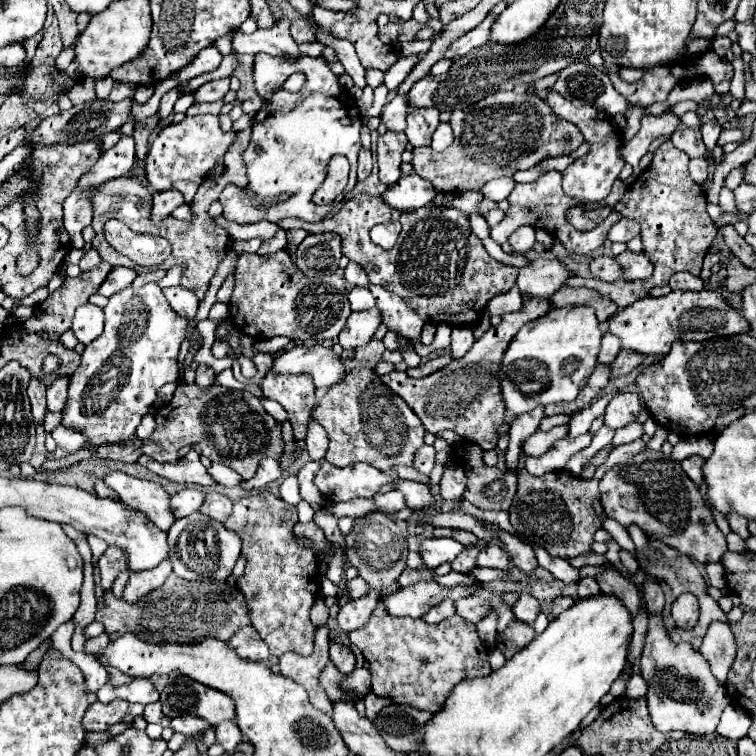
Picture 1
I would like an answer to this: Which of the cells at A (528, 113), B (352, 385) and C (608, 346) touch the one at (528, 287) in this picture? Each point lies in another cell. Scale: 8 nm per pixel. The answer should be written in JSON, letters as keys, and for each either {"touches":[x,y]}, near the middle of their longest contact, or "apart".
{"A":"apart","B":"apart","C":"apart"}

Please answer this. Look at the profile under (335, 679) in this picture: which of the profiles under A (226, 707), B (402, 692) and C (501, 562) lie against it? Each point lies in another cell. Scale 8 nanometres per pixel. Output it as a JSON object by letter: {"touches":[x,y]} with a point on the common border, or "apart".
{"A":"apart","B":"apart","C":"apart"}

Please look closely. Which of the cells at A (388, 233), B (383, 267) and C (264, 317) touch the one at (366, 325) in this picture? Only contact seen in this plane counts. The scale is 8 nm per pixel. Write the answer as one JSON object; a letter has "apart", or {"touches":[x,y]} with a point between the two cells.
{"A":"apart","B":"apart","C":{"touches":[344,324]}}

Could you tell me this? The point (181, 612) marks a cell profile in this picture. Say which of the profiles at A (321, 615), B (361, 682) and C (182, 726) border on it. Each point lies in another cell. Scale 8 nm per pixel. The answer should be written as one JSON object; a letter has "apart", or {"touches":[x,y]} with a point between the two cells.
{"A":"apart","B":"apart","C":"apart"}

